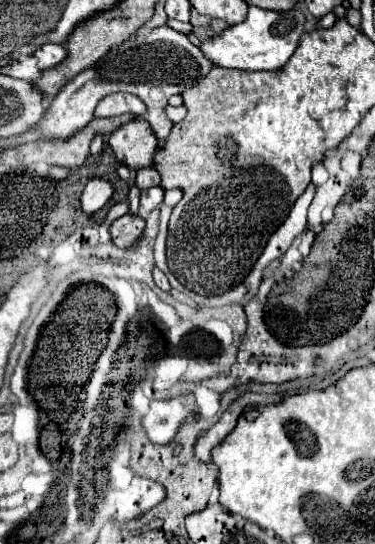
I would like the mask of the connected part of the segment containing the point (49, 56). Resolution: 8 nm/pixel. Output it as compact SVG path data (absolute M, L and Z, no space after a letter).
M42 45L42 49L34 51L34 57L38 59L38 67L40 71L56 67L58 63L62 63L66 59L66 47L64 45Z

